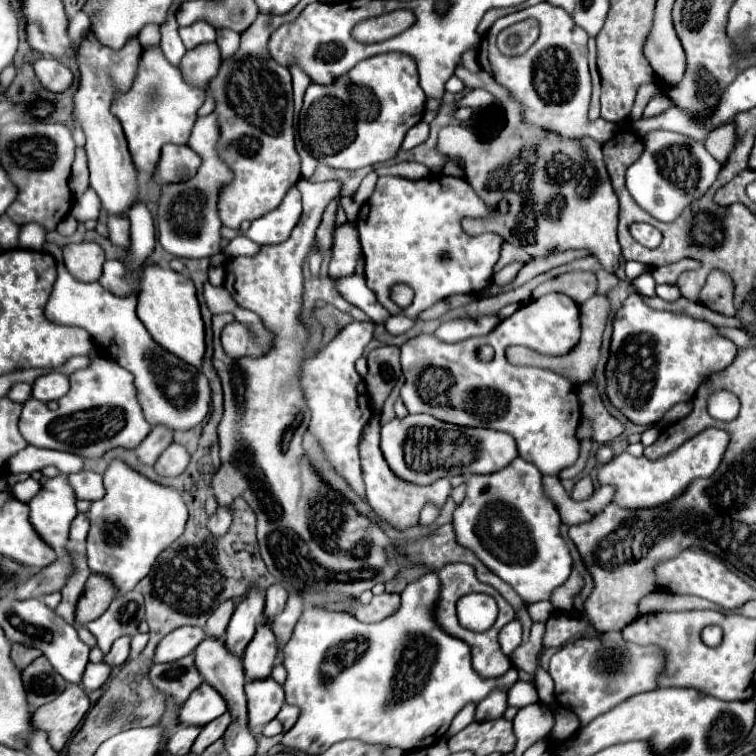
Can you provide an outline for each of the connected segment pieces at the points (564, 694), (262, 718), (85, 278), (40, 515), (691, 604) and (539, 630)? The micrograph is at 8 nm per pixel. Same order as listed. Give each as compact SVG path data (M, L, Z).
M606 632L598 638L574 640L562 646L550 660L550 676L554 680L556 702L572 710L582 726L596 716L608 712L626 698L656 688L656 678L662 672L664 654L658 646L638 646L624 642L620 632Z
M272 678L246 682L244 686L248 698L248 728L264 726L276 718L284 704L284 690Z
M94 242L66 244L64 248L64 266L80 282L96 282L102 274L104 250Z
M58 474L44 482L40 492L28 502L30 522L36 532L56 550L64 550L68 544L68 528L76 512L76 496L68 478Z
M652 592L644 596L638 604L638 612L648 614L648 612L662 612L662 610L716 610L716 606L708 600L702 600L698 596L674 596L674 594L664 594L664 592Z
M534 624L534 632L526 644L520 644L508 658L512 666L524 670L532 677L535 677L537 668L536 652L542 648L542 634L544 634L544 624Z

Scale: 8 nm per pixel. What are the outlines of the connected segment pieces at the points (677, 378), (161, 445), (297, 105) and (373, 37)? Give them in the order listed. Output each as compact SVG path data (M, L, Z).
M630 294L616 310L612 328L606 396L630 422L642 426L656 424L670 406L690 402L704 376L724 370L736 354L736 346L718 336L710 322L652 310L638 294Z
M154 426L152 432L140 442L140 446L134 452L142 464L152 466L170 444L172 444L172 432L164 426Z
M292 66L290 72L292 72L293 82L294 119L295 122L298 122L303 105L303 97L311 81L298 66Z
M396 10L378 18L368 18L364 22L358 22L352 28L352 36L356 36L358 42L384 42L386 38L392 38L400 32L404 32L414 22L414 14L408 10Z

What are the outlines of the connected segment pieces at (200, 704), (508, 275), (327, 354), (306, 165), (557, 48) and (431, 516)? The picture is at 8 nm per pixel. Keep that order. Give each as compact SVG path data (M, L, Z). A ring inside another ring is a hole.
M208 684L198 686L190 698L180 706L178 722L186 726L206 726L214 718L226 712L226 704L222 696Z
M514 262L514 264L508 264L506 268L502 268L498 274L494 274L494 278L492 278L492 282L496 284L496 286L504 286L504 284L510 284L514 278L516 278L516 274L518 274L518 270L522 268L522 264L520 262Z
M352 322L344 330L340 330L326 348L322 348L314 358L302 362L300 386L304 390L306 406L312 412L308 432L318 440L324 458L342 476L350 488L360 496L364 494L364 482L360 476L360 460L358 460L358 442L364 426L370 422L372 406L364 386L362 376L354 370L354 362L362 356L364 348L372 340L372 322Z
M296 133L295 145L301 160L301 176L302 178L310 178L312 172L314 172L314 168L316 168L316 160L306 152L298 133Z
M540 2L498 20L478 44L478 64L488 72L500 86L504 86L514 100L522 106L522 118L534 128L548 130L564 140L592 138L596 142L606 142L614 136L618 126L606 120L588 120L590 104L590 72L588 72L588 34L576 26L572 16L548 2ZM534 18L540 24L540 36L530 46L528 52L520 56L506 56L496 48L496 36L510 24Z
M432 504L424 506L424 510L422 510L422 514L420 514L420 526L430 526L430 524L436 520L438 512L440 512L440 510L438 510L436 506L432 506Z

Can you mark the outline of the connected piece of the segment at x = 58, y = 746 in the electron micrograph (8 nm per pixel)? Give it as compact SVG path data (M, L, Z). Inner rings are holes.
M66 684L64 692L56 700L40 706L34 712L32 724L48 732L48 742L54 750L62 750L84 714L88 712L88 708L90 702L82 686Z

